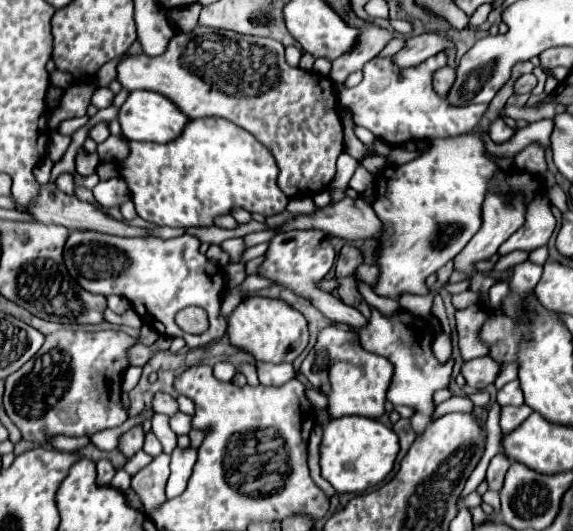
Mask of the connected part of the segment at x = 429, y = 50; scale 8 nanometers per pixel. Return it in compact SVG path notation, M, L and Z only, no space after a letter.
M421 33L407 39L407 45L393 57L399 67L413 67L433 57L439 51L453 47L453 43L439 33Z

